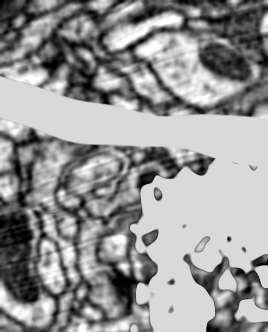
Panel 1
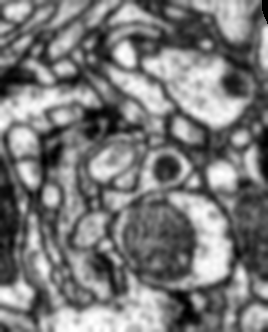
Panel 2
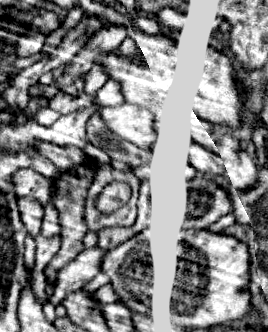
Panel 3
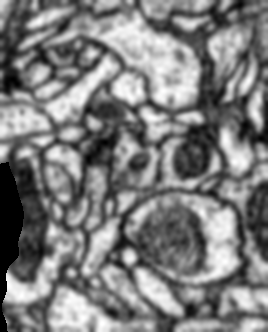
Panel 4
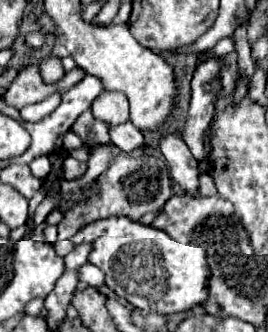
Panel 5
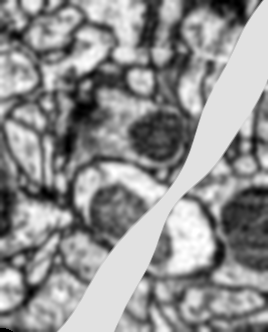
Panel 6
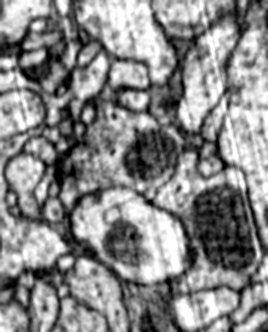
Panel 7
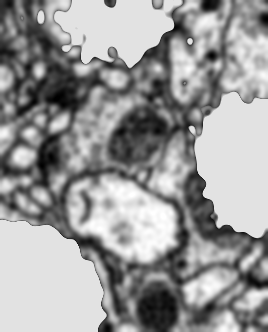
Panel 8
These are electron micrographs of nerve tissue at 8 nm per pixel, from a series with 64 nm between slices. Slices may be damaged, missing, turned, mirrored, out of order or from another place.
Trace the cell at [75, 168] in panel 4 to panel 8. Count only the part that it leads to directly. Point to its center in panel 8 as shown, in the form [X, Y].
[31, 135]

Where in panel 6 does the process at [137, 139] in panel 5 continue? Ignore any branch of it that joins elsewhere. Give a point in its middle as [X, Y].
[142, 83]

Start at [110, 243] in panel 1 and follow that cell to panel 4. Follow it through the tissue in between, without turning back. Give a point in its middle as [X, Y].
[101, 243]

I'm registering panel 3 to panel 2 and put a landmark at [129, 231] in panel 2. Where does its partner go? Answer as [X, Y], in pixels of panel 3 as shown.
[131, 267]

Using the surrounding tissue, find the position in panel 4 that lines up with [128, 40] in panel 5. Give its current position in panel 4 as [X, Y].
[138, 16]

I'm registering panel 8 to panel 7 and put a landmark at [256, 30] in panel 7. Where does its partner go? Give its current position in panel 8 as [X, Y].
[243, 9]

